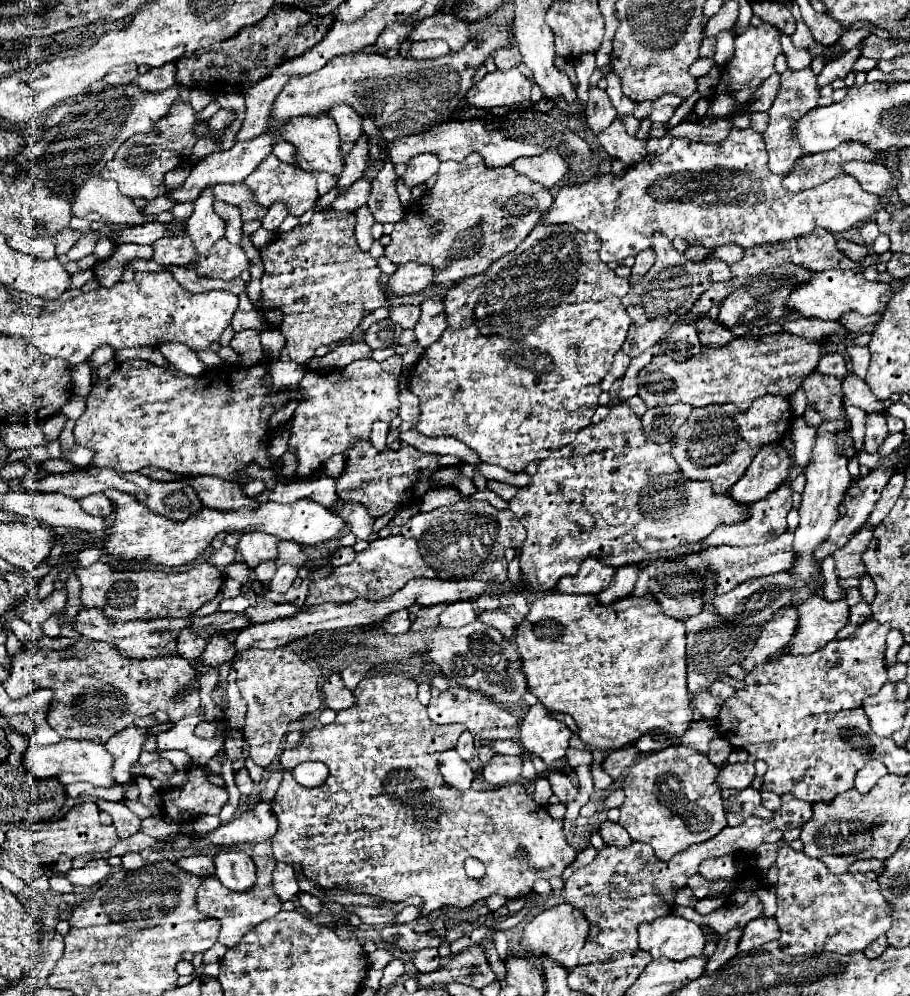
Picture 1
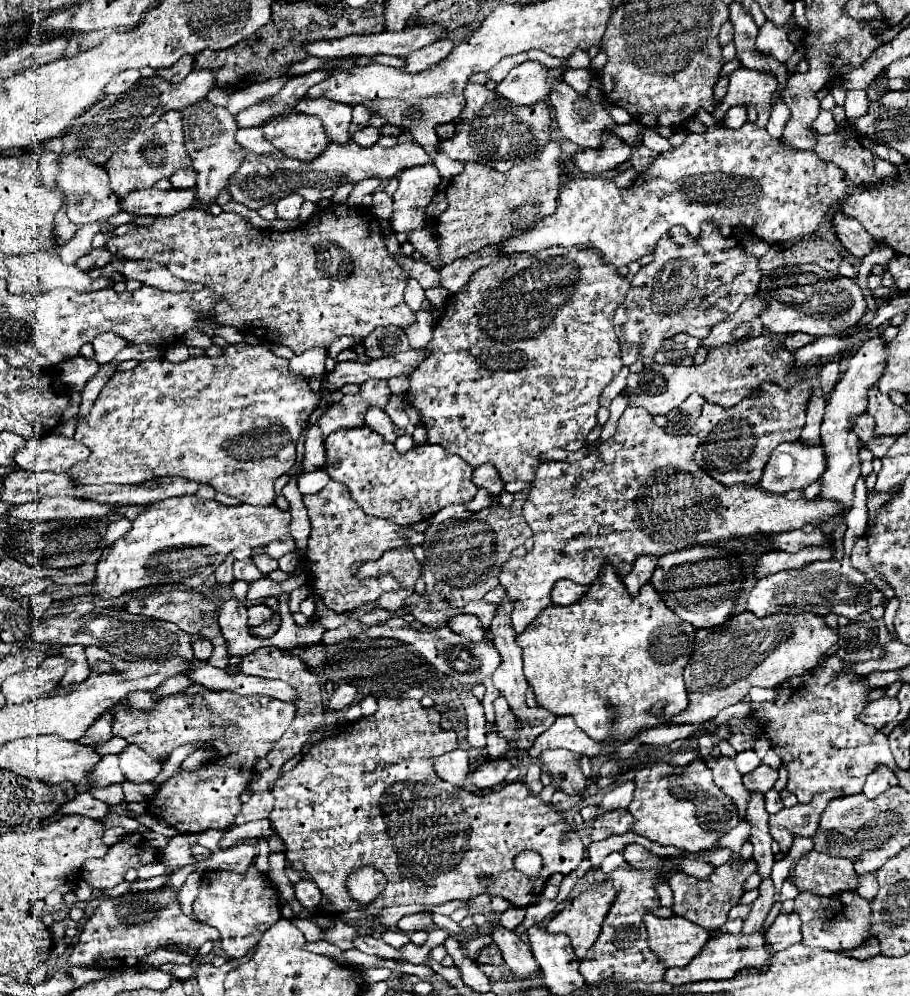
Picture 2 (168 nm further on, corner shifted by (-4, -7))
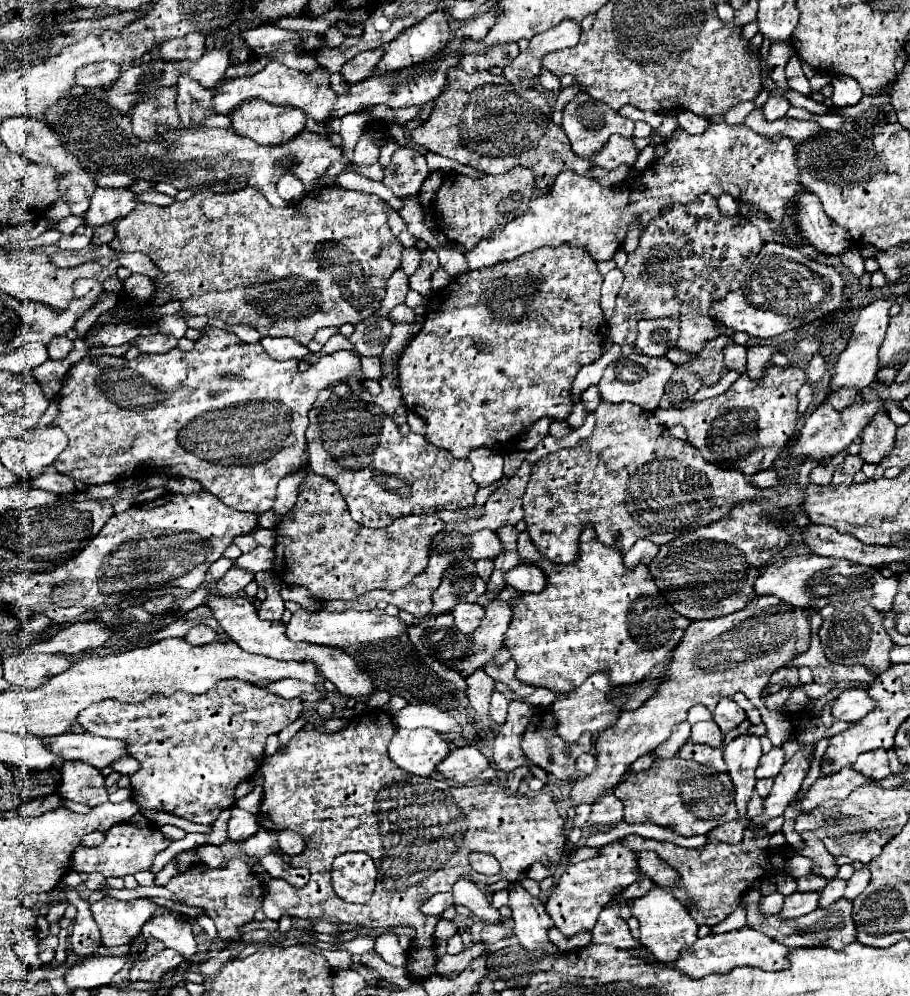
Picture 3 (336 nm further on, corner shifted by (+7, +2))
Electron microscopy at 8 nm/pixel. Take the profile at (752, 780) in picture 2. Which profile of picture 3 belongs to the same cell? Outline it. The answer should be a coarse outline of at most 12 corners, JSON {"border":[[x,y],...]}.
{"border":[[772,748],[762,756],[756,778],[776,778],[784,750]]}

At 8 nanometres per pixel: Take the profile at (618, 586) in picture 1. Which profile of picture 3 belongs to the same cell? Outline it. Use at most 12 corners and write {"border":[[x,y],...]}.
{"border":[[638,540],[626,554],[624,564],[634,568],[650,564],[660,546]]}

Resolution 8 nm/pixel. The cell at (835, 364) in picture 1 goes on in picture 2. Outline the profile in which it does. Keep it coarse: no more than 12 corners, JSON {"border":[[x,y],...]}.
{"border":[[831,361],[821,371],[823,399],[829,399],[841,377],[839,363]]}

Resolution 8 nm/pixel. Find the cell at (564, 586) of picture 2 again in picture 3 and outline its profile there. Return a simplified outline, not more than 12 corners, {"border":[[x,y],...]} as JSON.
{"border":[[528,564],[508,570],[506,586],[516,592],[544,590],[542,570]]}

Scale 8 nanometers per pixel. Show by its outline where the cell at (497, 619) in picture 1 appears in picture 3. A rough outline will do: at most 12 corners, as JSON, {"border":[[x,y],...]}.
{"border":[[474,560],[446,568],[432,594],[430,614],[446,614],[456,602],[476,602],[486,582]]}

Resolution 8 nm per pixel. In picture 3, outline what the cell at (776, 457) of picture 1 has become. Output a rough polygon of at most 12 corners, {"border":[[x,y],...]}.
{"border":[[890,400],[824,402],[790,448],[798,460],[846,450]]}

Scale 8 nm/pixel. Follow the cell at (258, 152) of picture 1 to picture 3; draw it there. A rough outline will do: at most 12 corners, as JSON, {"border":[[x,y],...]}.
{"border":[[96,188],[84,226],[124,218],[138,202],[128,188]]}

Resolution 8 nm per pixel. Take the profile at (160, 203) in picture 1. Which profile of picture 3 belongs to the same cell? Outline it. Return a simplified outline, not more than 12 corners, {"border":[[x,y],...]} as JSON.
{"border":[[68,216],[54,228],[62,234],[72,234],[84,224],[82,216]]}

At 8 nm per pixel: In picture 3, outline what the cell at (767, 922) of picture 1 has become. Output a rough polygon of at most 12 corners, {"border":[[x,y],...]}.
{"border":[[820,892],[784,898],[782,918],[798,918],[818,908]]}

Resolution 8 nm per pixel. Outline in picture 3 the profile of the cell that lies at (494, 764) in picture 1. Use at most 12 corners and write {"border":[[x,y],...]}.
{"border":[[474,746],[452,750],[436,768],[444,778],[464,784],[488,768]]}

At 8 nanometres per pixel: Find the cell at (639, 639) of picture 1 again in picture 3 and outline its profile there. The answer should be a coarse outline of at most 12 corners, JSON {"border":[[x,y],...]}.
{"border":[[594,526],[578,560],[512,602],[524,684],[566,694],[594,672],[644,678],[690,626],[648,566]]}

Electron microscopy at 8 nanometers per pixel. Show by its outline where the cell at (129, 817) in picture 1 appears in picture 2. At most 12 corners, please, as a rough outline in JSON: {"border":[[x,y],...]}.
{"border":[[89,791],[63,805],[65,815],[87,815],[103,821],[113,813]]}

